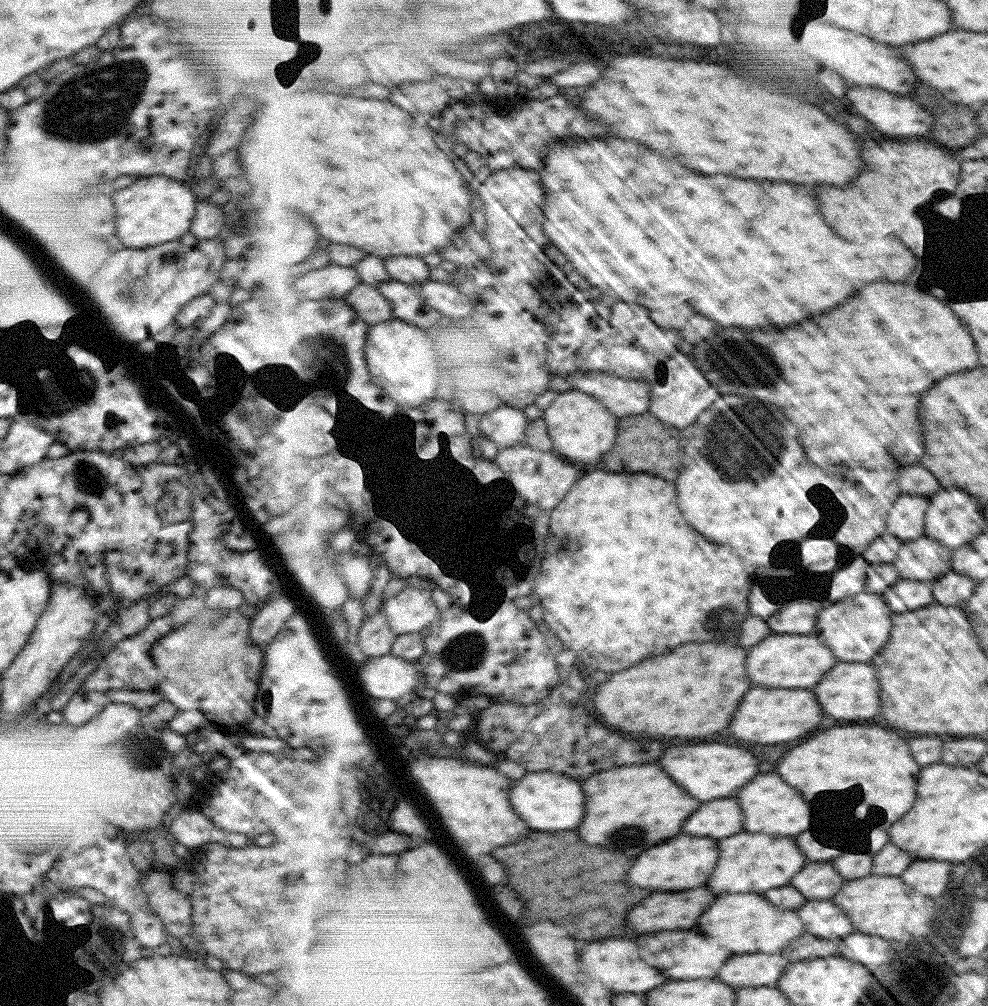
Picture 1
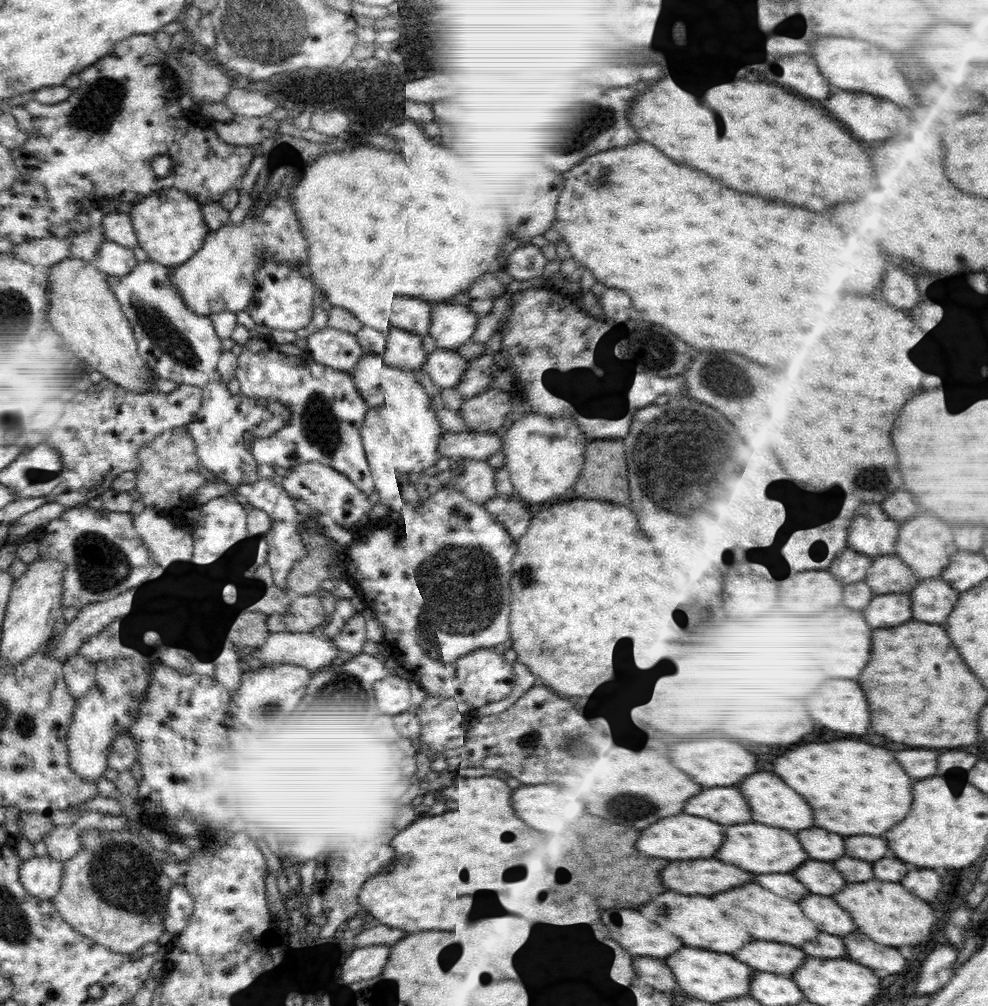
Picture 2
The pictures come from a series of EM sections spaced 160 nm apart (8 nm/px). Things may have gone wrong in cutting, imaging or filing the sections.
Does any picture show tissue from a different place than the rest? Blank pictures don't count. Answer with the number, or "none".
none

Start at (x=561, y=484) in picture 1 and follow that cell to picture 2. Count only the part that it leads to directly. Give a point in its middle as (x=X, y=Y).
(x=516, y=518)

